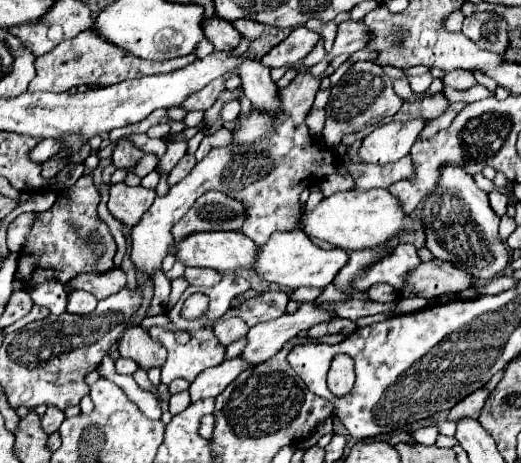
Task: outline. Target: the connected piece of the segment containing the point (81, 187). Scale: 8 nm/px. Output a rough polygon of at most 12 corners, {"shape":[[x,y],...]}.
{"shape":[[83,174],[19,252],[25,286],[113,268],[115,242]]}

